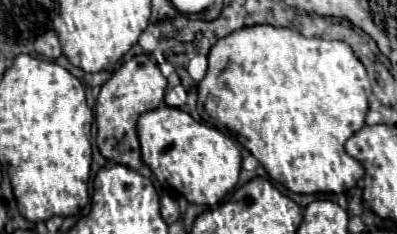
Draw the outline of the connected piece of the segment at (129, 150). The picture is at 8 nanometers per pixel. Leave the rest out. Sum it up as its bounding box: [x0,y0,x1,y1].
[95,54,167,176]

